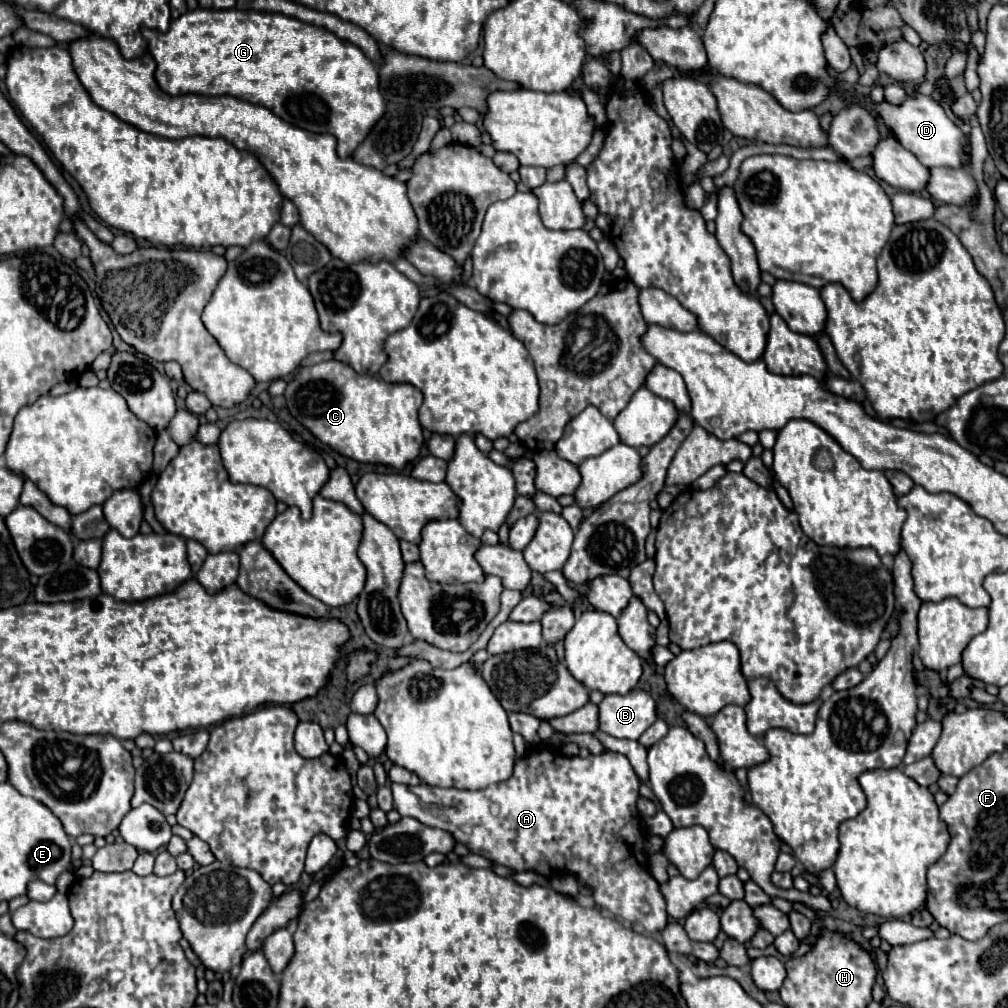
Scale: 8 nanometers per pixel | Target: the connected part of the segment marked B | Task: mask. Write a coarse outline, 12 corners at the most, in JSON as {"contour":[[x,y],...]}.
{"contour":[[642,689],[606,695],[600,731],[636,741],[656,721]]}

